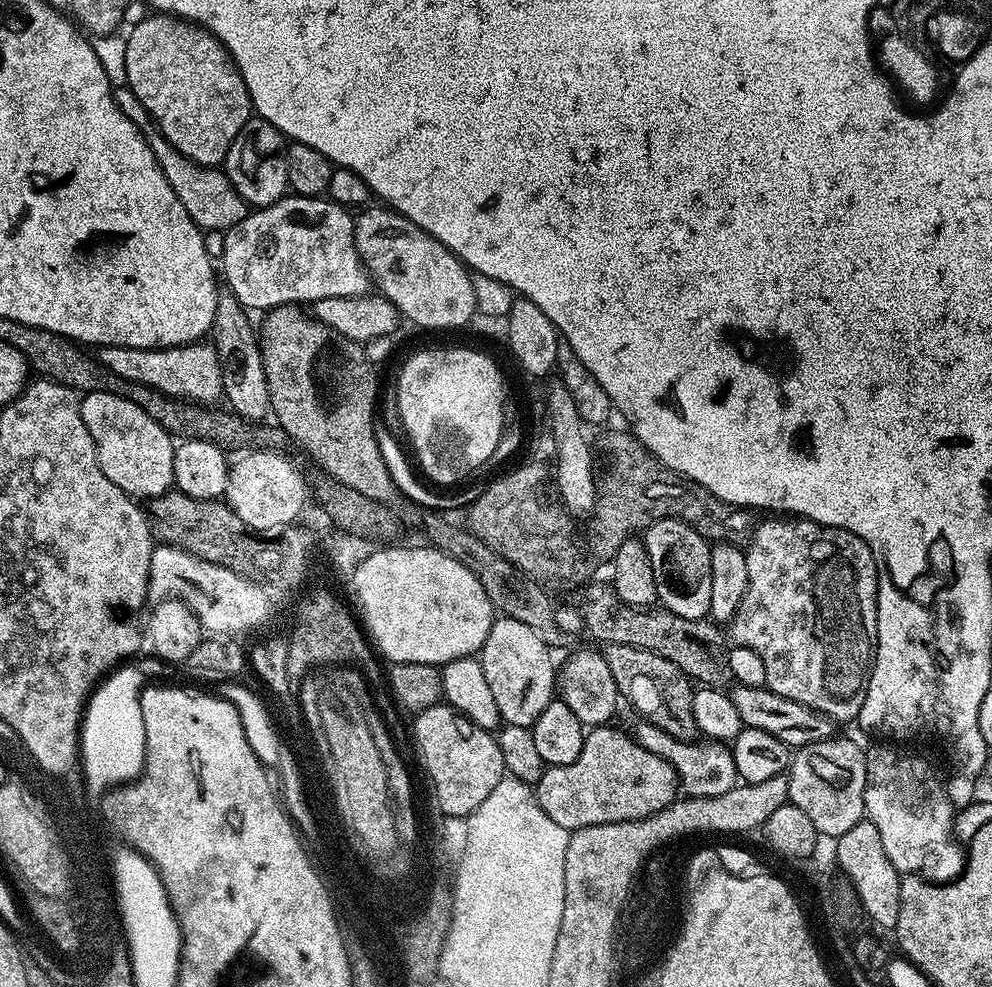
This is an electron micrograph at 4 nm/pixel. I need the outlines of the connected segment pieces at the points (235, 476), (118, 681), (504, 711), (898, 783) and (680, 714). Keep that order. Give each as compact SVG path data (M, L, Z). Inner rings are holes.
M252 450L249 456L233 463L228 470L226 503L246 522L246 526L258 532L268 532L293 523L292 520L310 500L310 488L306 476L296 469L292 460L287 460L280 450Z
M130 665L113 669L96 686L85 705L84 719L81 721L80 756L85 785L91 791L104 792L129 783L143 772L145 730L140 693L146 681L143 674Z
M506 615L493 619L478 659L504 724L531 728L538 714L552 703L558 688L558 664L552 661L552 656L554 652L548 642L534 634L525 622Z
M880 742L877 748L869 747L864 753L864 810L867 819L878 826L886 858L890 858L901 874L915 874L929 882L955 880L964 870L966 852L952 837L954 809L945 781L940 781L939 774L926 757L895 752L884 744L887 743Z
M621 643L605 644L600 653L614 677L619 697L644 715L641 717L645 721L658 726L679 741L693 743L699 739L700 731L693 714L694 684L680 667L652 651L622 646Z

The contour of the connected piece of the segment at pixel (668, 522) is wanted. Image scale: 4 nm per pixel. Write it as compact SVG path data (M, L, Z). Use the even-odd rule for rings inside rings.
M664 519L655 521L642 532L646 546L646 554L650 556L650 566L654 570L654 586L656 599L667 611L678 614L678 618L687 620L703 620L710 610L710 558L712 549L709 541L705 540L692 527L680 519Z

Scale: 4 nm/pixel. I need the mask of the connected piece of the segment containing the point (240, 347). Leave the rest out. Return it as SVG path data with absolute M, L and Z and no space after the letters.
M220 292L218 306L212 323L211 339L216 357L220 359L220 387L227 407L249 422L260 422L270 412L270 390L267 389L266 370L263 369L261 341L257 331L252 330L252 320L244 305L231 292Z

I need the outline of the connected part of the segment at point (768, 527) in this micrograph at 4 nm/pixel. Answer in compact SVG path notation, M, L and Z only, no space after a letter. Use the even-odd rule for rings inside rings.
M768 518L765 524L760 524L756 528L756 533L752 536L752 545L746 548L748 561L746 562L746 570L748 571L748 589L740 603L740 609L730 622L732 627L733 645L741 648L749 648L758 654L758 658L762 658L762 666L766 666L766 686L770 690L774 690L774 694L782 694L782 698L790 698L794 702L802 702L807 708L813 708L815 712L823 712L825 716L833 721L852 720L855 721L859 717L862 710L862 702L866 702L866 694L868 693L868 679L872 673L872 662L876 659L876 595L878 594L878 582L876 581L876 563L874 562L874 554L870 550L870 546L866 546L866 542L862 538L858 538L854 534L850 534L841 528L826 528L823 524L816 524L813 520L803 518Z

